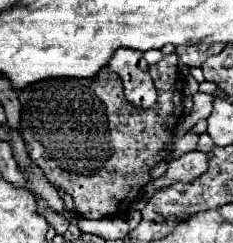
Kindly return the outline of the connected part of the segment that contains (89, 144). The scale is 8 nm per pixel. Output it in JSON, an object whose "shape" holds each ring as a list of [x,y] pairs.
{"shape":[[[171,55],[171,65],[155,65],[157,79],[157,111],[137,109],[123,95],[123,83],[109,67],[103,69],[95,79],[49,79],[39,81],[19,91],[23,105],[21,115],[21,137],[25,141],[29,159],[43,169],[49,183],[69,193],[75,207],[85,219],[101,219],[127,211],[137,193],[151,179],[151,169],[171,157],[167,145],[173,137],[173,127],[183,115],[183,97],[177,93],[181,73],[177,69],[177,55]]]}

